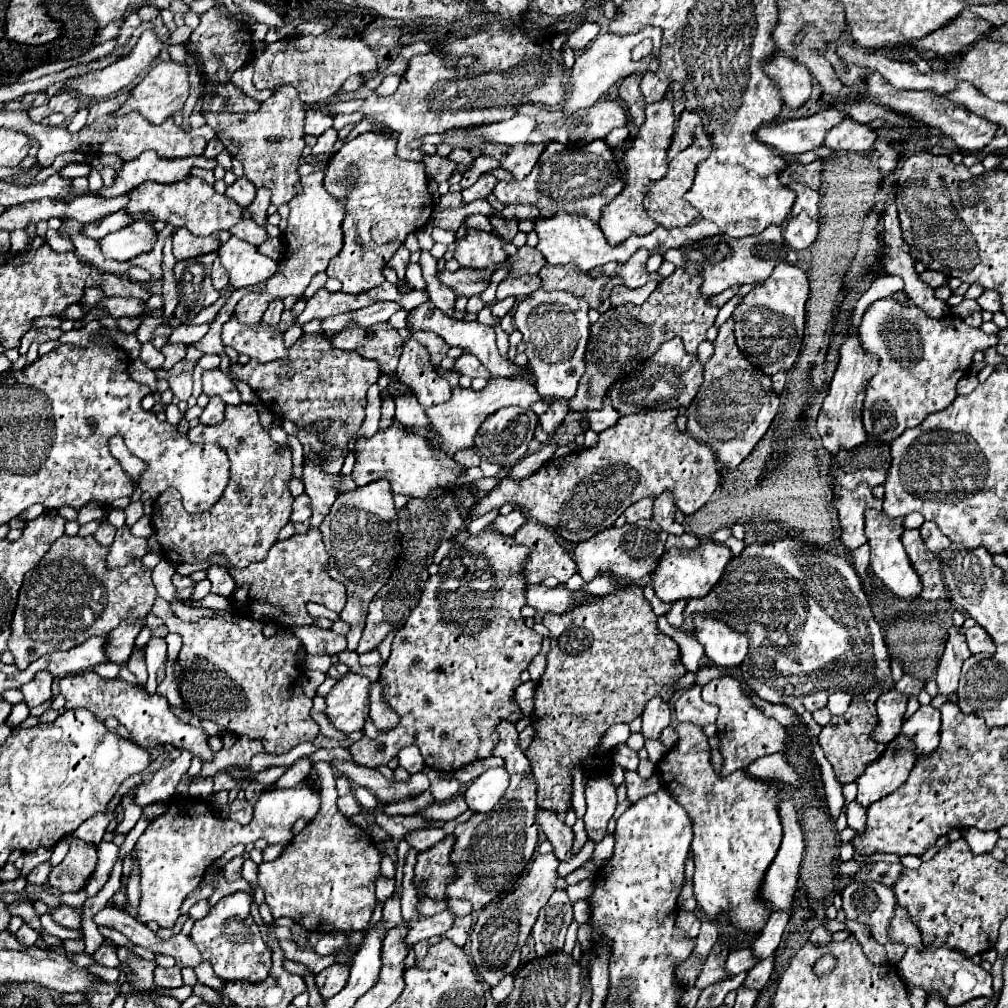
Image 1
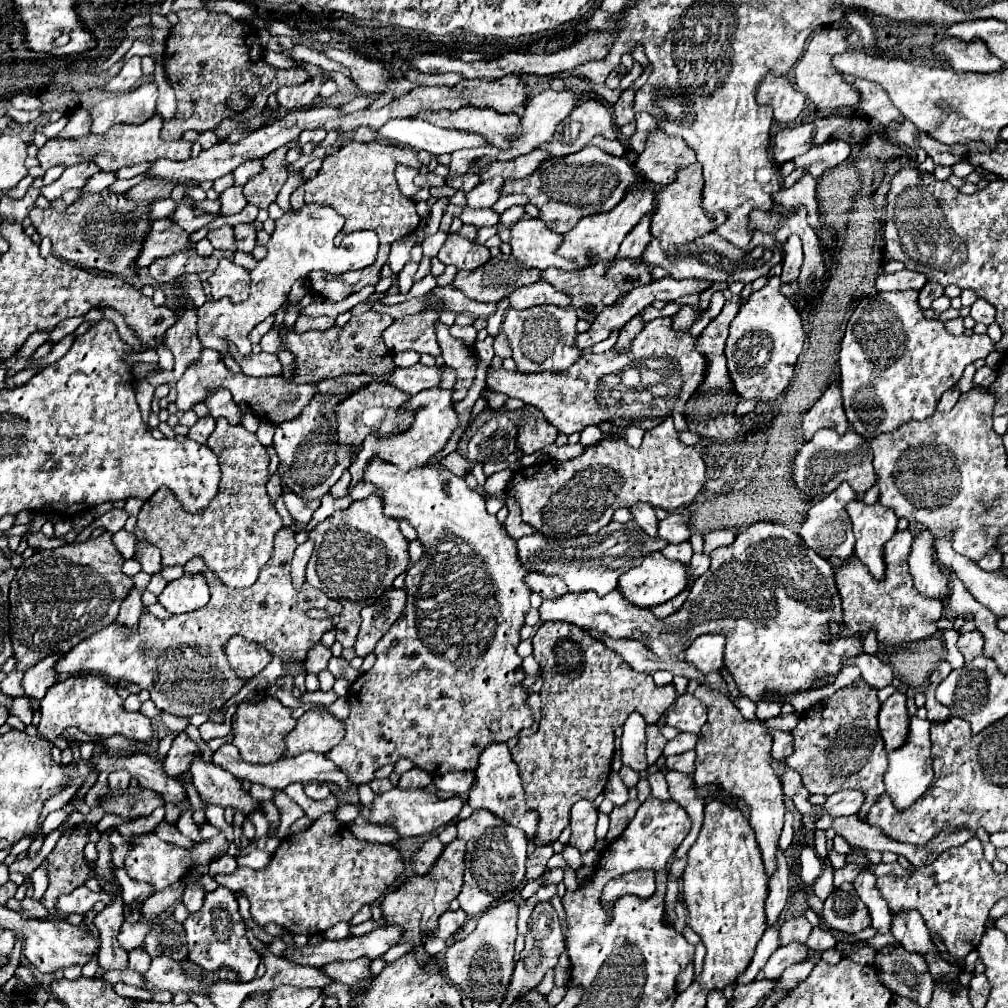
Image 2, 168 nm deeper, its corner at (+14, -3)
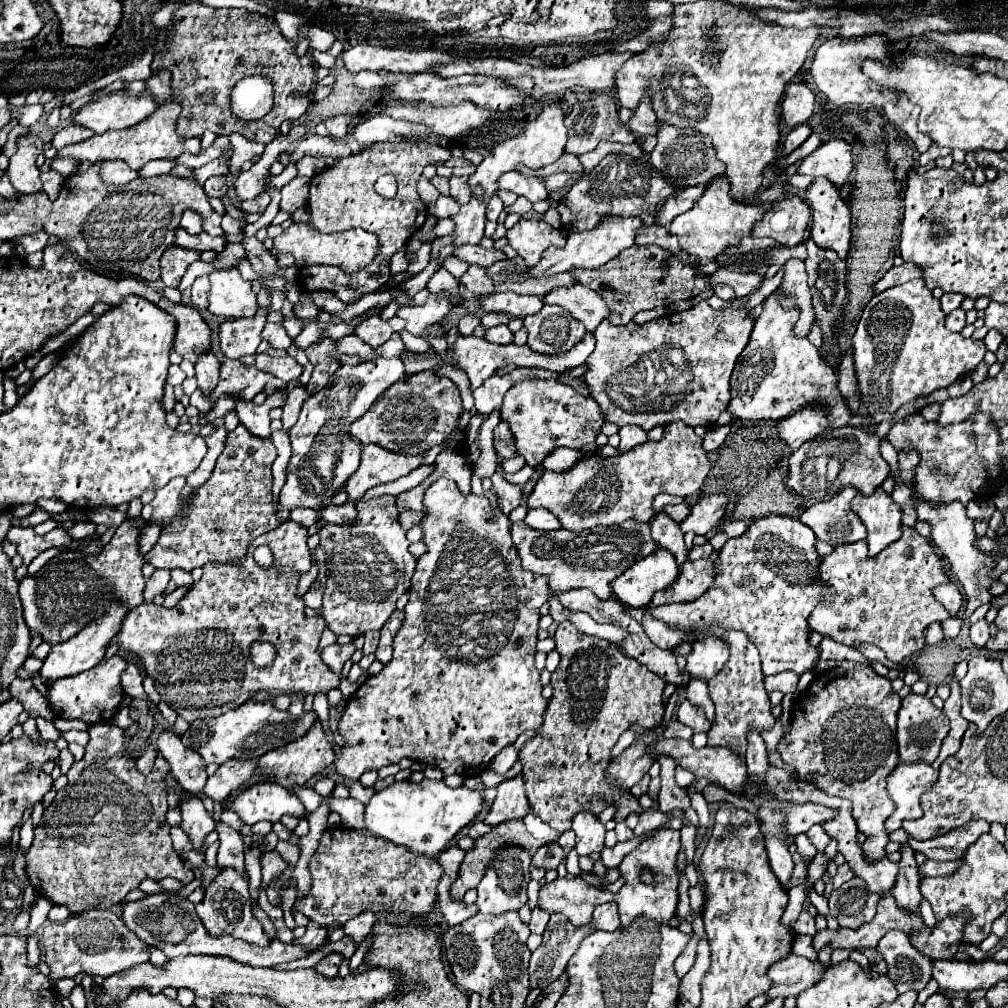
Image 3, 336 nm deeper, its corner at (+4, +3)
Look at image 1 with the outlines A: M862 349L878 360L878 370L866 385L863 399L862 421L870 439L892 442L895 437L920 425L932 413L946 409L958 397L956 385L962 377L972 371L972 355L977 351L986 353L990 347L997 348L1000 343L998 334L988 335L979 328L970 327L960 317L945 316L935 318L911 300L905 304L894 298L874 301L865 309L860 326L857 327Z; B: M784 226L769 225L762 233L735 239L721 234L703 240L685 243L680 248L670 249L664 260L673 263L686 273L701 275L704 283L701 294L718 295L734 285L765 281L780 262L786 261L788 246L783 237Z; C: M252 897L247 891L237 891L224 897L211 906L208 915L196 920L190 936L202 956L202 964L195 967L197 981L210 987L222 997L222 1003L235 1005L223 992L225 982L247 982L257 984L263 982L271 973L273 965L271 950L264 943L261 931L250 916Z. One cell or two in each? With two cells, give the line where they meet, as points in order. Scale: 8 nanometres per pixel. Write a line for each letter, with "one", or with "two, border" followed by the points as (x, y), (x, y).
A: one
B: one
C: two, border (203, 961), (205, 960), (213, 968), (214, 972), (225, 981)

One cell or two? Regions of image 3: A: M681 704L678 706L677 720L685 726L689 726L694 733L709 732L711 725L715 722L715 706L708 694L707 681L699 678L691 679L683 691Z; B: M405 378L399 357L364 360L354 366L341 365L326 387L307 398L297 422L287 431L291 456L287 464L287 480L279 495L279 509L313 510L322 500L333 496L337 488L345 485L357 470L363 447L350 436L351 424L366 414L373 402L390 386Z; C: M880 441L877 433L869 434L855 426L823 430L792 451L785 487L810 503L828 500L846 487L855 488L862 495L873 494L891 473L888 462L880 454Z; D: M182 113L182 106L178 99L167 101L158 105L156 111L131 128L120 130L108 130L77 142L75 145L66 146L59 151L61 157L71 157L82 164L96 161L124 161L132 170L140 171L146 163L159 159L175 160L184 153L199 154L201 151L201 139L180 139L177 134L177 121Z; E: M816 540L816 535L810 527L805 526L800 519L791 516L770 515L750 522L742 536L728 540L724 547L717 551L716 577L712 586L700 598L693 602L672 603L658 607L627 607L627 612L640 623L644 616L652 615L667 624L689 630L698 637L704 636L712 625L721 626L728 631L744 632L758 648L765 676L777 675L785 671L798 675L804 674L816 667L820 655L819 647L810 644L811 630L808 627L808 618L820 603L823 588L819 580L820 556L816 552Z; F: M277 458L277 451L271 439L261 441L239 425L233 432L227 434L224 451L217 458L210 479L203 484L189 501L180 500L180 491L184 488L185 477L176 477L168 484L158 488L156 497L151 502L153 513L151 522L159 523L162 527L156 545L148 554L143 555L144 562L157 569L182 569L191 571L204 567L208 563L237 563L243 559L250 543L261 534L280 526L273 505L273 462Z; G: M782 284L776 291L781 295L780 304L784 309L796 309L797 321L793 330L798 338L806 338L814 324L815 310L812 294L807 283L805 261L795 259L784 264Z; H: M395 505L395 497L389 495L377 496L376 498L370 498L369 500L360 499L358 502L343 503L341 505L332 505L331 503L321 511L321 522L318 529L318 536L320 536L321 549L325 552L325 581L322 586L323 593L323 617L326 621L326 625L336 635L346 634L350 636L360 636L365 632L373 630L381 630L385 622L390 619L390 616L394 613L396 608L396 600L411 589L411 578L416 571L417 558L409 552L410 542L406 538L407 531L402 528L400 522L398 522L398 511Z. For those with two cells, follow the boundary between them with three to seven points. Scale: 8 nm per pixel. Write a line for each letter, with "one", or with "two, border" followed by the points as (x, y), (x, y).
A: two, border (684, 698), (699, 706), (711, 724)
B: one
C: one
D: one
E: one
F: one
G: one
H: two, border (355, 503), (357, 516), (350, 524), (322, 523)

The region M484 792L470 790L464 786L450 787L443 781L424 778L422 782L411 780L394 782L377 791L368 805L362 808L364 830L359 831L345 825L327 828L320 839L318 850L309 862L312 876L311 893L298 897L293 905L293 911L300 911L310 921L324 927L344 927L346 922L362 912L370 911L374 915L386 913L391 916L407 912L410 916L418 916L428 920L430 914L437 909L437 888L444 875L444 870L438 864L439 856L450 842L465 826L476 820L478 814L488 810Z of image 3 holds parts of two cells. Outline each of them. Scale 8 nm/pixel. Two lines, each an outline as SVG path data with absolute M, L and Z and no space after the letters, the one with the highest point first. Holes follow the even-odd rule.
M428 778L419 783L396 781L388 788L377 791L368 805L362 808L364 830L397 846L404 846L409 853L439 861L439 856L451 847L450 842L458 832L475 821L478 814L488 810L485 798L483 791L464 786L450 787L443 781Z
M345 825L327 828L310 859L309 870L313 880L311 893L298 897L293 911L302 912L310 921L324 927L344 927L350 919L366 911L391 916L407 912L428 920L438 910L437 888L444 875L438 861L409 853L404 846Z

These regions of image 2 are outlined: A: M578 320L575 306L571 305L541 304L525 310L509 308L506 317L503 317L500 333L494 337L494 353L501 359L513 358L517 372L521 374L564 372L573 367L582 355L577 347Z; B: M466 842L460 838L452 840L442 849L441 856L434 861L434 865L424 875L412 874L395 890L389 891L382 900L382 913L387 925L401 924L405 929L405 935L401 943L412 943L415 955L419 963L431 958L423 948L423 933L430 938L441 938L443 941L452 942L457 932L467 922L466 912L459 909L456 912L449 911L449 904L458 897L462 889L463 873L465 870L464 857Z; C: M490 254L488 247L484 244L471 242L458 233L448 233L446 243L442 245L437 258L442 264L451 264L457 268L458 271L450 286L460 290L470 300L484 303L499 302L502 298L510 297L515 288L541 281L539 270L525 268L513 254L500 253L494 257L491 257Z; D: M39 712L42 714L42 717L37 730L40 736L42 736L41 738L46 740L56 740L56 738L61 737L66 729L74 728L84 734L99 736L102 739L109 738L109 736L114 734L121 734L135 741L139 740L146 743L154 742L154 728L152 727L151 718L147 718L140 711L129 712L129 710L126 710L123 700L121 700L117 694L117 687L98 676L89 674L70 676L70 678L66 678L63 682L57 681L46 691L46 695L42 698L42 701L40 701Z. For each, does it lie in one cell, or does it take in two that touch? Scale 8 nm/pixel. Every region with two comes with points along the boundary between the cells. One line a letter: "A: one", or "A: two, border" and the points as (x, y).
A: two, border (501, 331), (508, 341), (512, 352), (511, 357)
B: two, border (448, 911), (444, 911), (437, 918), (435, 926), (428, 935)
C: two, border (491, 257), (473, 270), (458, 271)
D: one

